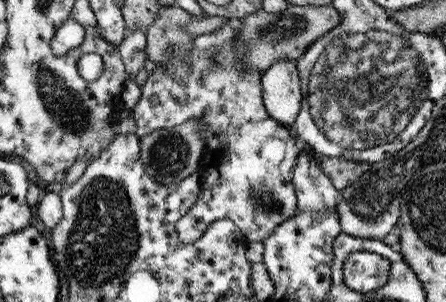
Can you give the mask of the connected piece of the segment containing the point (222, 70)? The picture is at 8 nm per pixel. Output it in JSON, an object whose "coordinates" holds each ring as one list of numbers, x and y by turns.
{"coordinates":[[237,20,227,21,225,26,215,32,194,36,193,47,188,51,190,74,186,77,186,82,177,81,171,73,157,65,155,71,151,72,153,74,149,73,147,82,140,87,139,101,131,109,137,125,135,135,139,141,152,131,172,128,187,120,200,119,200,138,204,143,199,167,200,194,189,212,179,218,175,225,175,231,185,245,201,240,210,225,217,221,233,221,247,242,263,243,281,223,299,213,292,171,301,146,289,127,275,121,267,113,262,100,262,74,258,69,252,69,251,60,242,57,240,53,240,43,236,40,239,26]]}

